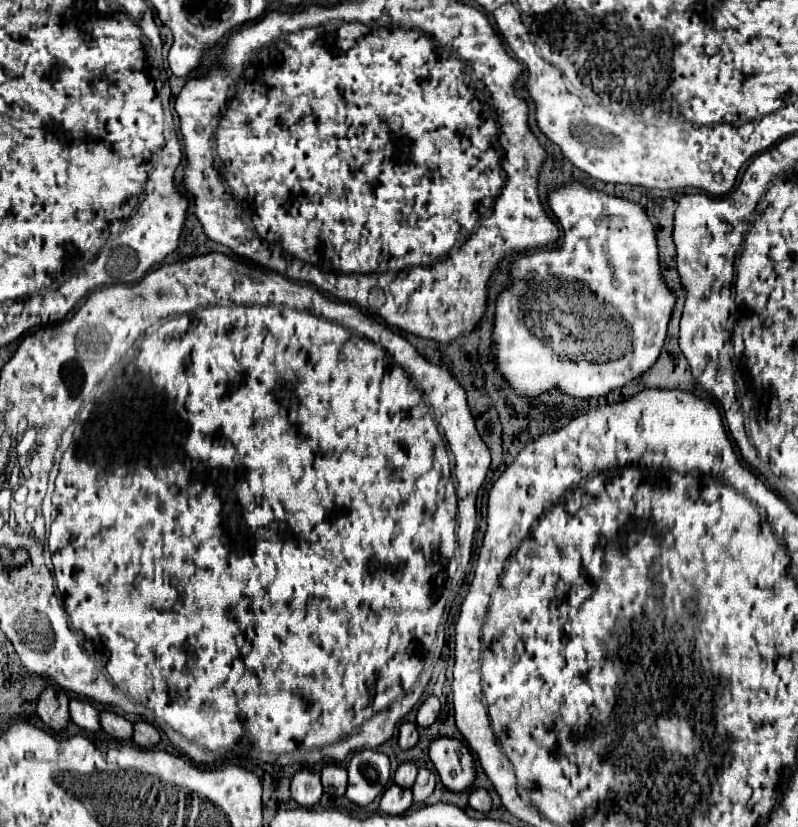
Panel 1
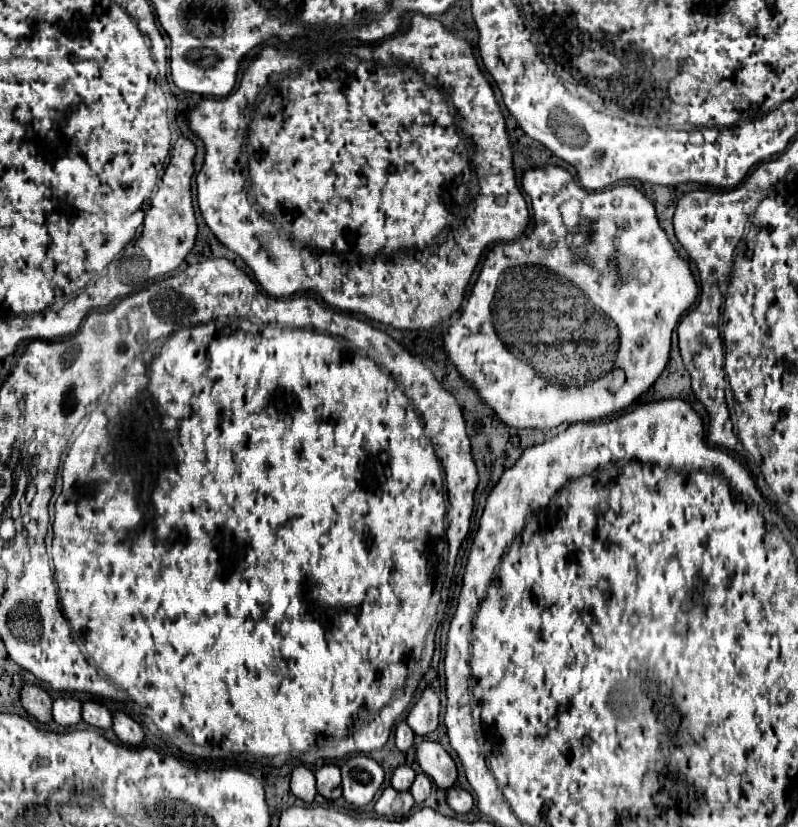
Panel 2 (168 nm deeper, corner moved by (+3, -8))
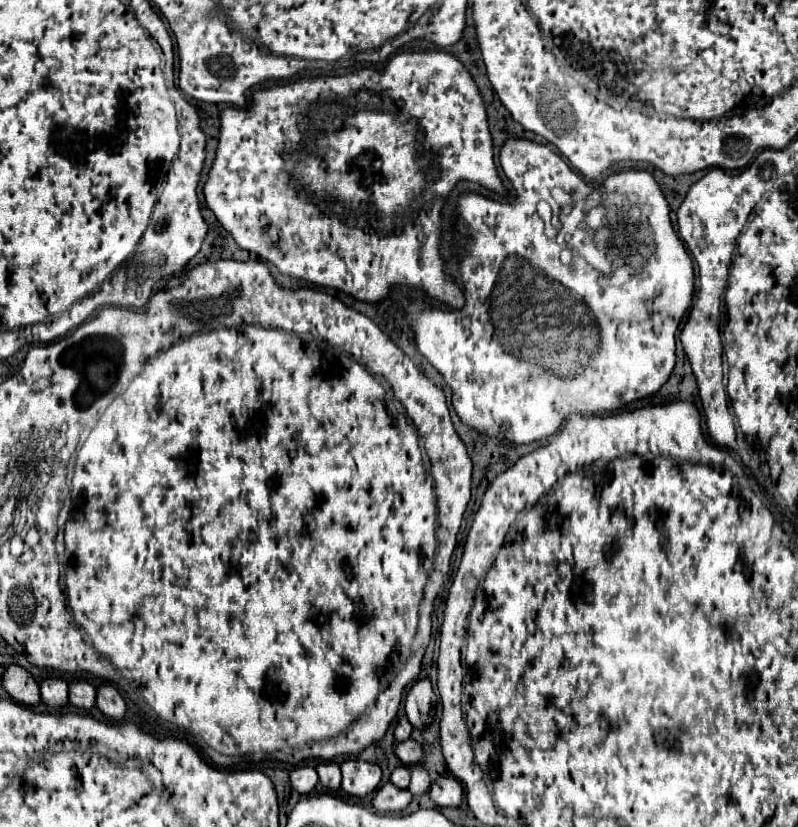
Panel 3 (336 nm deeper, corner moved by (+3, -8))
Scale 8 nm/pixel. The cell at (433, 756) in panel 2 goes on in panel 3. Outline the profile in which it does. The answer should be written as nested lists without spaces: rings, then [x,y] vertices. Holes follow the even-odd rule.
[[[413,738],[395,744],[395,754],[397,754],[397,758],[399,758],[405,766],[413,766],[413,764],[417,764],[417,762],[423,762],[423,758],[425,758],[425,750],[423,750],[421,744],[419,744],[417,740],[413,740]]]

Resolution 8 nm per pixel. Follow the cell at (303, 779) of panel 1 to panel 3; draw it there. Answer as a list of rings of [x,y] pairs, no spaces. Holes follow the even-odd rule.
[[[297,766],[291,770],[291,786],[299,794],[309,794],[317,784],[317,772],[311,766]]]

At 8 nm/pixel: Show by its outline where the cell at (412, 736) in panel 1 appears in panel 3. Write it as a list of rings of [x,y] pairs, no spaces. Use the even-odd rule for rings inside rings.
[[[401,716],[395,726],[395,742],[405,742],[411,736],[411,730],[413,730],[413,726],[409,726],[409,720],[405,716]]]

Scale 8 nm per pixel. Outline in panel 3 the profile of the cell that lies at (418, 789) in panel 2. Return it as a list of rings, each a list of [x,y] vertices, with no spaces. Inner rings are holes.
[[[411,766],[411,784],[409,784],[409,792],[413,796],[419,796],[419,794],[425,794],[431,786],[431,780],[429,780],[429,774],[423,766]]]

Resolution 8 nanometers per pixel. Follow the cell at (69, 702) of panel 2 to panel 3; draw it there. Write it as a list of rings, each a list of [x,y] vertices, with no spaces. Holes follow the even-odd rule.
[[[49,678],[41,682],[41,698],[51,708],[63,708],[69,700],[67,682],[61,678]]]

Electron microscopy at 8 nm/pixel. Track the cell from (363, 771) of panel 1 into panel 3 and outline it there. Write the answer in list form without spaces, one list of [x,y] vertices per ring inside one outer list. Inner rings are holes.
[[[349,758],[341,764],[343,784],[341,788],[357,798],[365,798],[375,792],[381,780],[381,768],[373,762],[365,762],[361,758]]]

